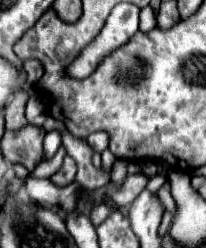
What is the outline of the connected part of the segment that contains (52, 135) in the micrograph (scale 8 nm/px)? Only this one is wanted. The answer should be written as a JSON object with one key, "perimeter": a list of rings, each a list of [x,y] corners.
{"perimeter":[[[58,131],[47,133],[44,137],[44,158],[40,162],[50,160],[58,152],[60,144],[62,144],[62,140],[60,140],[60,133]]]}

